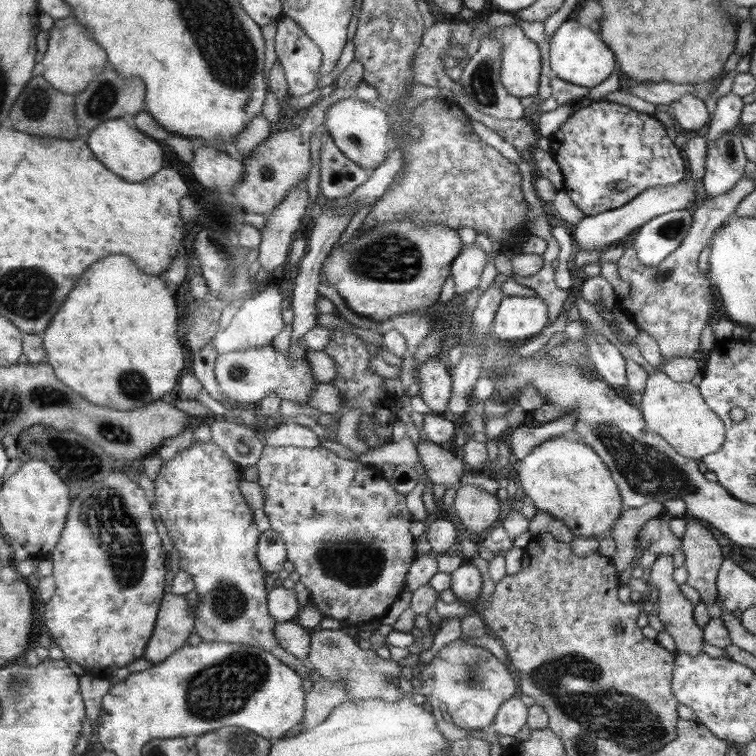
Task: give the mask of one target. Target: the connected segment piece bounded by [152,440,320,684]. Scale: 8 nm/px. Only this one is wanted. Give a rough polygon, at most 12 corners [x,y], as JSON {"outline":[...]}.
{"outline":[[213,441],[163,461],[156,505],[202,641],[274,638],[242,469]]}

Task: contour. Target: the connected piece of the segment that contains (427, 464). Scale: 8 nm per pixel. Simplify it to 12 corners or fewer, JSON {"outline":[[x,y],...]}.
{"outline":[[429,440],[416,446],[428,481],[459,486],[462,458]]}

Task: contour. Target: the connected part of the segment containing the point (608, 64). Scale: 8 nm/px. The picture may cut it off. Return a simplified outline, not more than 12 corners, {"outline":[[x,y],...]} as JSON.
{"outline":[[564,21],[550,44],[553,76],[592,89],[614,54],[582,23]]}

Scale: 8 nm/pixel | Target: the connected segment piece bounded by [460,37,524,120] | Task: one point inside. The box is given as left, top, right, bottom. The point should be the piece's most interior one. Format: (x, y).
(481, 79)

